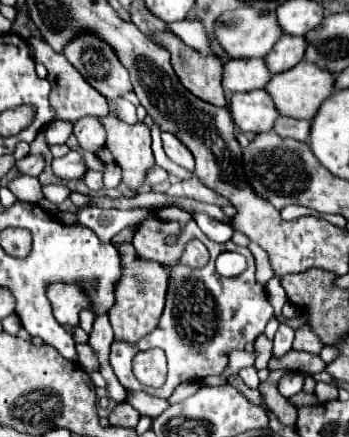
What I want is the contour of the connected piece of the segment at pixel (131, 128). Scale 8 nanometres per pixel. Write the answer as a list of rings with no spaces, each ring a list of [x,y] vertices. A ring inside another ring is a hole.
[[[112,115],[100,117],[100,121],[108,133],[106,147],[112,151],[116,163],[124,171],[122,183],[126,183],[130,189],[140,189],[148,169],[154,165],[150,129],[144,123],[128,125],[120,119],[112,119]]]

